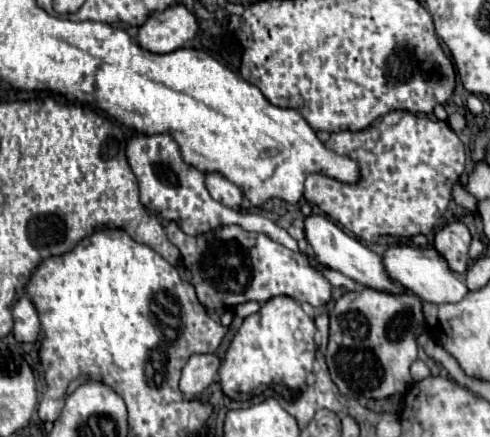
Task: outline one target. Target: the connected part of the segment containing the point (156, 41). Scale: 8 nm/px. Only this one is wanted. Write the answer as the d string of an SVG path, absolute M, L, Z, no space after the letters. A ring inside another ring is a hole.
M172 5L166 11L154 13L138 31L136 43L152 53L170 53L194 39L198 21L184 5Z

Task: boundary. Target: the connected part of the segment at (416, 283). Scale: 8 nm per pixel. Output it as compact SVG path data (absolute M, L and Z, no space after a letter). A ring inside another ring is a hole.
M410 245L388 247L382 255L382 263L386 275L392 281L400 283L404 289L412 291L414 295L418 295L428 303L454 303L468 293L468 287L448 269L448 263L436 249L420 249Z

